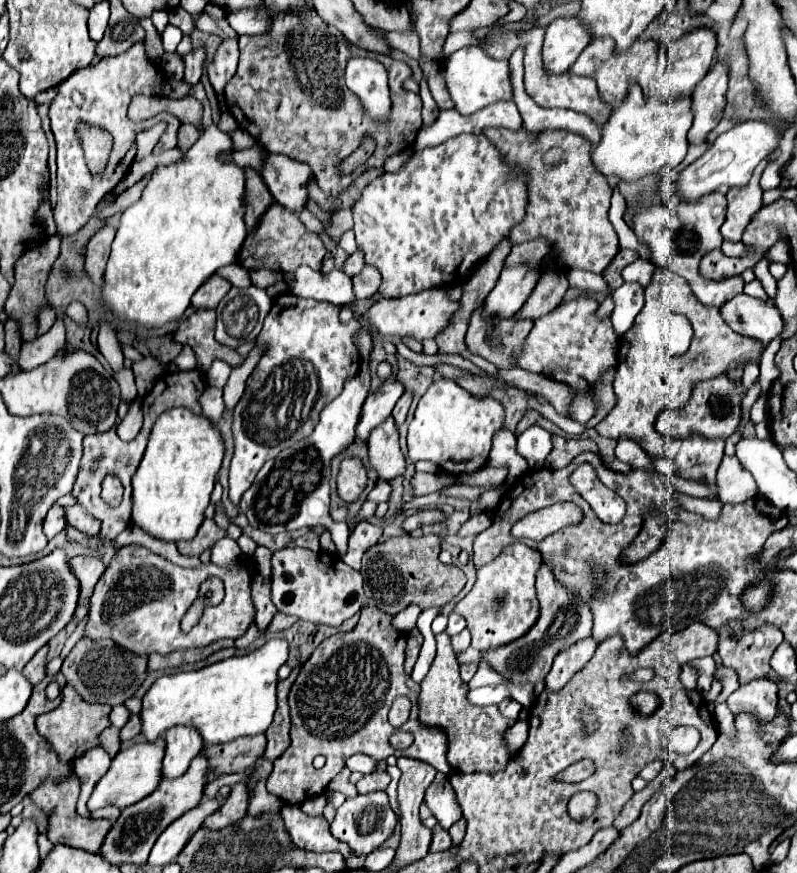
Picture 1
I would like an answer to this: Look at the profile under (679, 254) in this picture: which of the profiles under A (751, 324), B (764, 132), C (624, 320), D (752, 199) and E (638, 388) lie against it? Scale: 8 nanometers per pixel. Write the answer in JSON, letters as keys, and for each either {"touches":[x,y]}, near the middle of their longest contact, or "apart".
{"A":{"touches":[731,297]},"B":{"touches":[698,200]},"C":"apart","D":{"touches":[723,219]},"E":{"touches":[692,289]}}

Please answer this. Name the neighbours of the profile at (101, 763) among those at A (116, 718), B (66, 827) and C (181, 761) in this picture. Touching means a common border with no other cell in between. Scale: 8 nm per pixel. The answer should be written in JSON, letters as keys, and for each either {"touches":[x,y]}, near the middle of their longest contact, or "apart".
{"A":"apart","B":{"touches":[79,796]},"C":"apart"}

